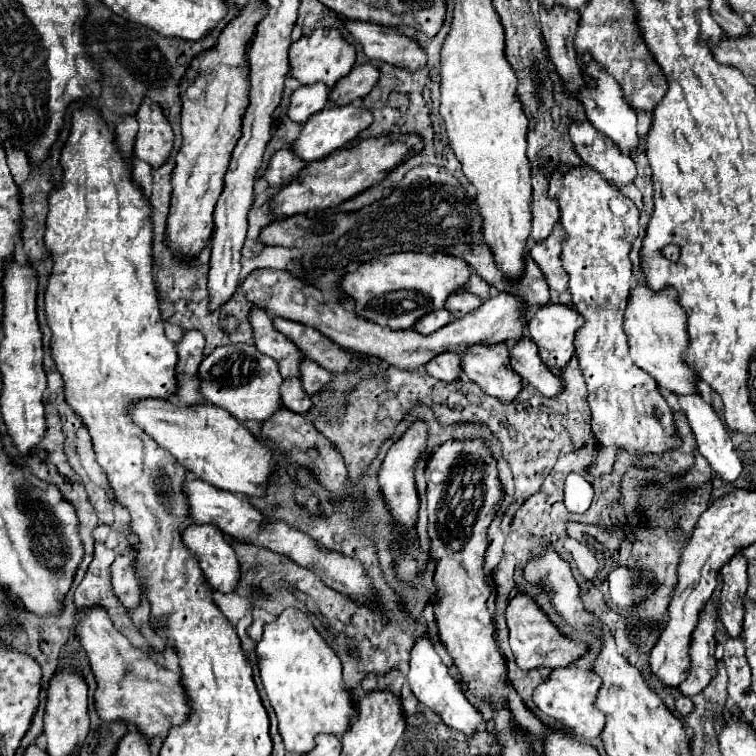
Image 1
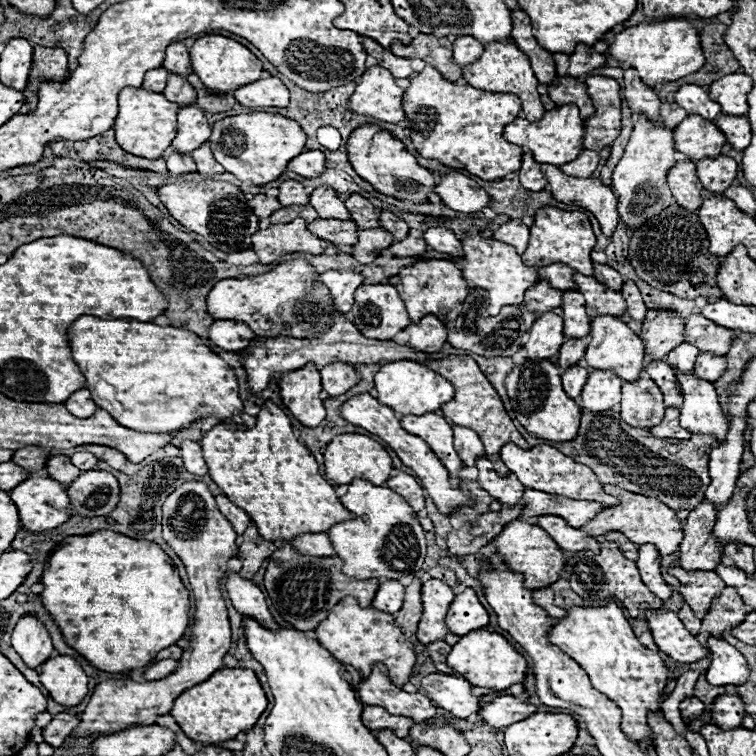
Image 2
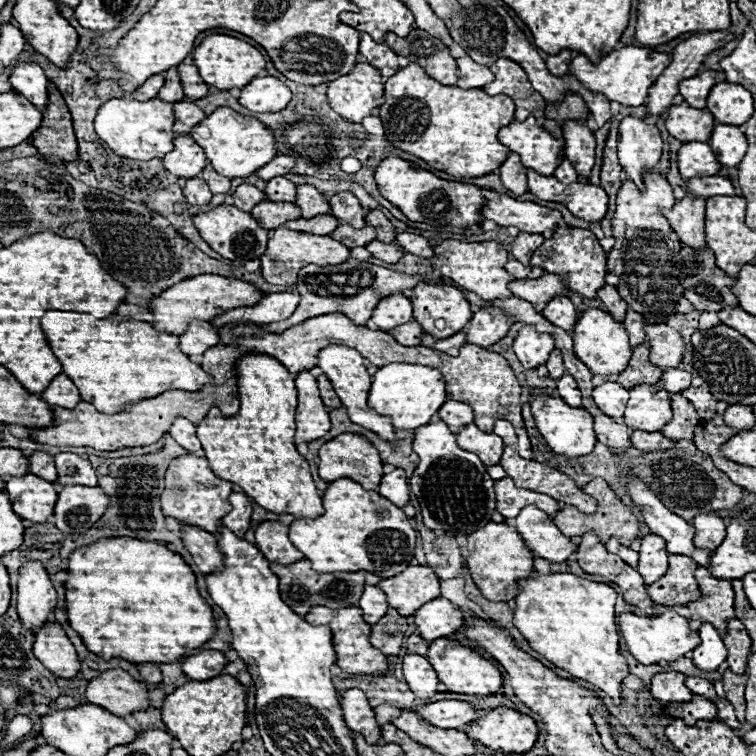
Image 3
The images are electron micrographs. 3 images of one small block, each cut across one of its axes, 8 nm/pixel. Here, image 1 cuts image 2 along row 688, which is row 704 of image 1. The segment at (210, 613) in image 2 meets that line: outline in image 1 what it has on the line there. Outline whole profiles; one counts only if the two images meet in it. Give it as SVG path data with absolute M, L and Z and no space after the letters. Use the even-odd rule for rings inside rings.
M100 606L76 612L74 634L82 642L82 648L90 660L90 668L96 676L98 688L94 692L94 706L100 720L120 720L132 724L148 740L154 736L166 736L172 726L186 722L190 708L180 682L180 674L158 666L146 650L132 646L112 626L110 618Z

